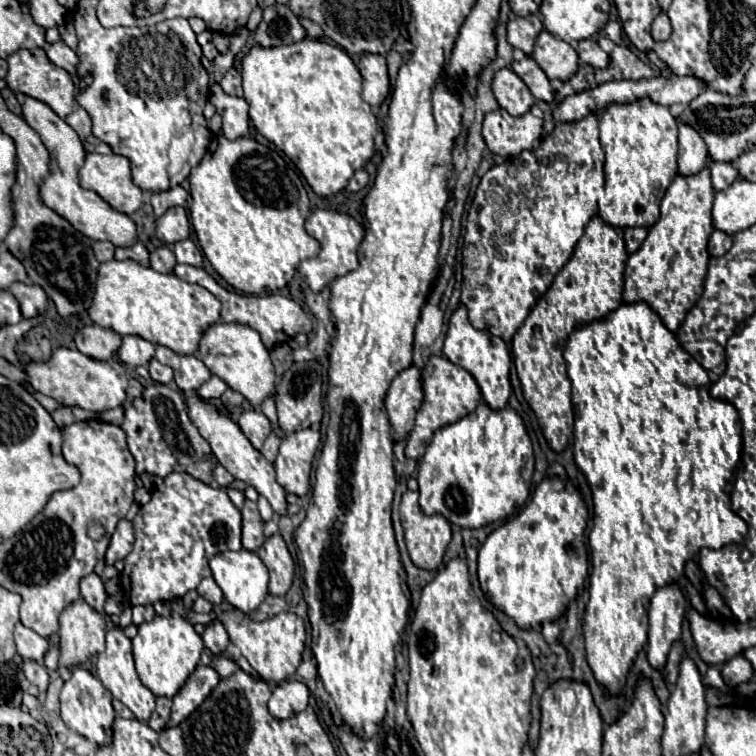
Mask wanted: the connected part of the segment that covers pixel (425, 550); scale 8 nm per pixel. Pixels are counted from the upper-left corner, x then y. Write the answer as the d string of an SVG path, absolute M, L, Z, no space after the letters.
M406 491L402 495L400 515L412 563L420 569L434 571L442 563L446 547L452 539L450 523L442 515L422 515L416 491Z

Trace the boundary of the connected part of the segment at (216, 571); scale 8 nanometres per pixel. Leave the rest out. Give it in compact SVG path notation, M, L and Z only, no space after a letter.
M242 549L238 553L224 551L210 559L209 567L212 569L216 585L224 593L224 601L242 613L252 613L254 609L258 609L258 605L268 595L268 569L256 553L248 553L246 549Z

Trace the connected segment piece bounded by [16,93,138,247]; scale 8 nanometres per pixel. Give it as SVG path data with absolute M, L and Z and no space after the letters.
M16 93L16 99L20 101L22 109L24 109L24 119L26 123L40 135L42 143L46 145L46 149L50 151L50 175L44 179L42 187L40 187L40 195L44 199L44 203L54 209L60 217L68 219L72 223L72 227L80 233L84 233L88 239L94 241L110 241L114 247L132 247L138 243L138 233L136 233L136 223L116 211L114 207L110 207L98 193L94 191L86 191L80 187L78 181L78 171L84 165L84 147L80 137L76 135L76 131L64 121L60 119L46 103L28 97L24 93Z

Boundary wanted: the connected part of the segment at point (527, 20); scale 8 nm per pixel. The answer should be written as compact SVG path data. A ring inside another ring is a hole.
M530 15L530 17L516 17L508 23L508 43L514 49L524 51L526 55L532 55L534 51L534 43L538 33L544 29L542 21L538 15Z

